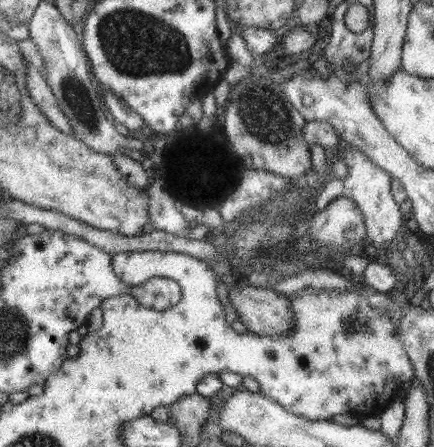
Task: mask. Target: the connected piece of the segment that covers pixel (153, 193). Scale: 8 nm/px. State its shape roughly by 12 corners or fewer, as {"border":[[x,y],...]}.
{"border":[[150,179],[149,229],[186,239],[213,232],[204,224],[191,229],[170,193]]}

